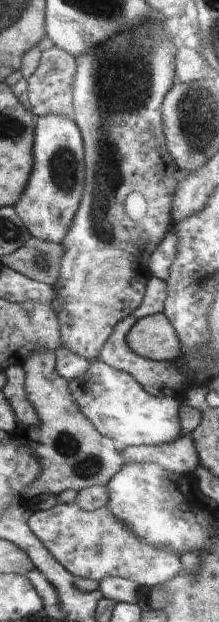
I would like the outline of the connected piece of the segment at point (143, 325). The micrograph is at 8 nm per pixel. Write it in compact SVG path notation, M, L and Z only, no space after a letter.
M163 312L137 319L126 342L138 356L158 362L174 361L181 353L177 332Z

